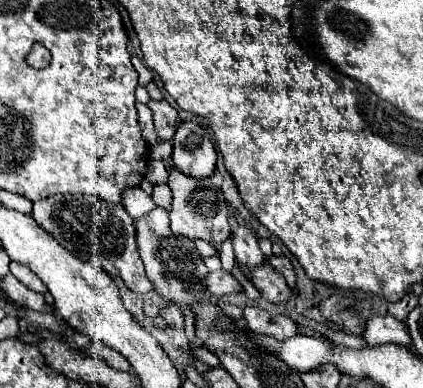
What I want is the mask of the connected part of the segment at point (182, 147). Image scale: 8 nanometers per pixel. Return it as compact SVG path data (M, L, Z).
M182 121L174 135L172 163L186 175L206 177L214 173L216 159L218 153L212 143L210 127L198 121Z

